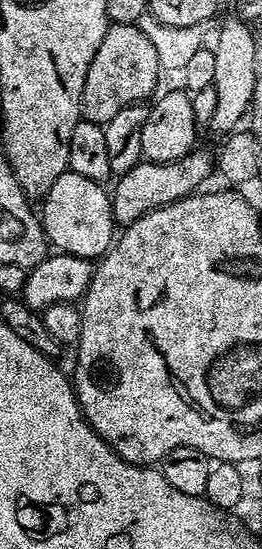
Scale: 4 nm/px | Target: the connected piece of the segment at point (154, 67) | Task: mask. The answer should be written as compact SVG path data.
M110 24L103 35L103 43L99 43L99 51L95 51L95 59L91 59L91 67L87 67L87 79L83 83L81 96L82 118L105 126L114 115L123 111L123 107L148 102L158 92L157 80L160 77L163 77L163 70L155 46L139 25Z

